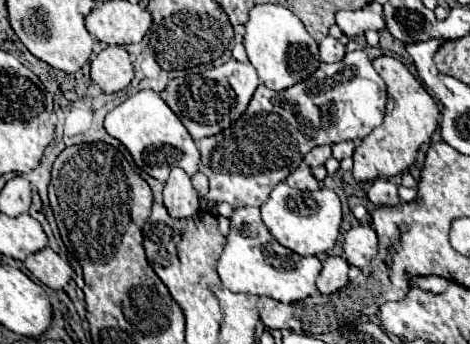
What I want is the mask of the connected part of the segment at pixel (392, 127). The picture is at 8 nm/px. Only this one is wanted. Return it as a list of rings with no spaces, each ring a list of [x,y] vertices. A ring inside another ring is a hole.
[[[379,56],[373,60],[377,74],[387,84],[387,112],[383,124],[377,126],[361,144],[355,148],[353,178],[357,182],[369,182],[375,178],[393,178],[405,172],[417,156],[421,144],[429,144],[433,132],[439,126],[439,108],[417,78],[407,70],[405,64],[391,56]]]

